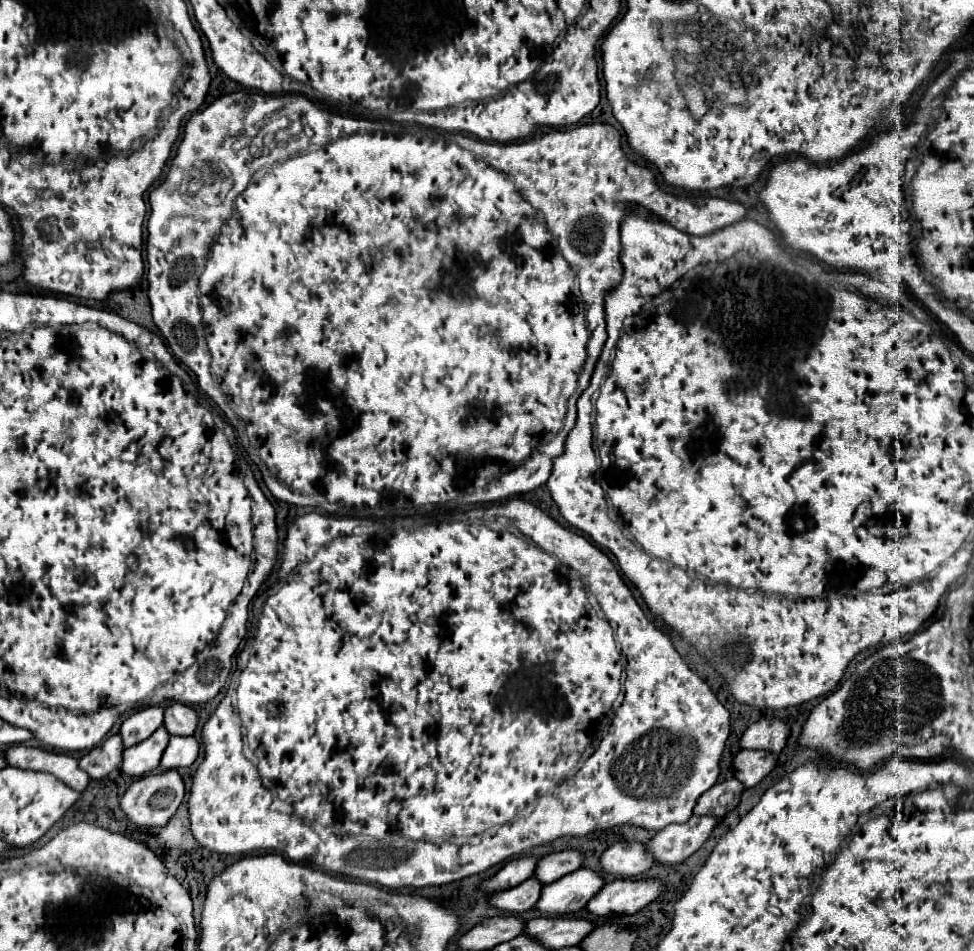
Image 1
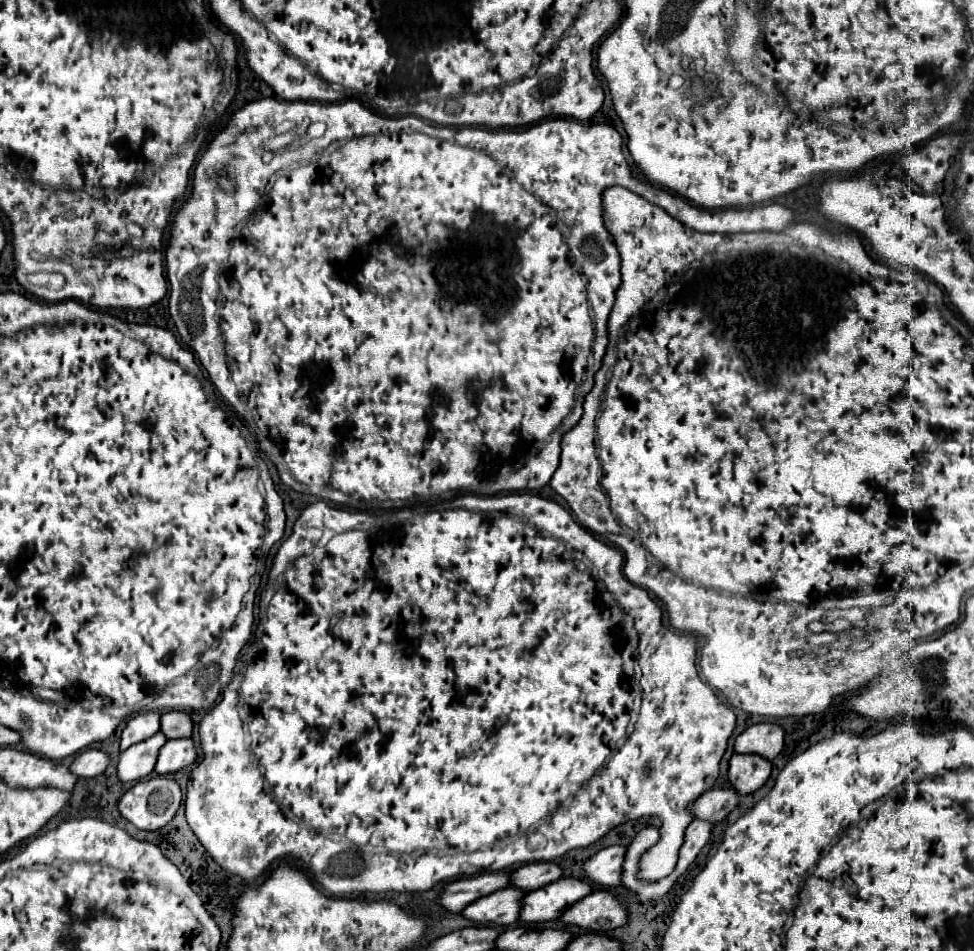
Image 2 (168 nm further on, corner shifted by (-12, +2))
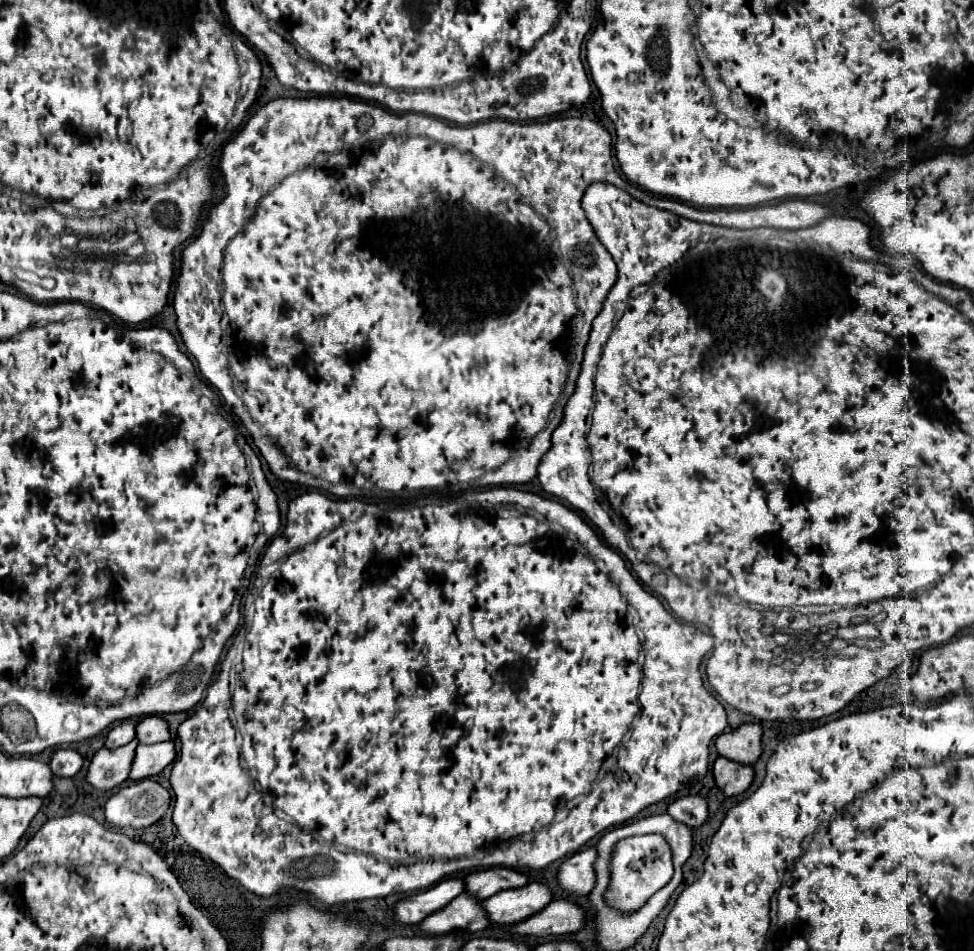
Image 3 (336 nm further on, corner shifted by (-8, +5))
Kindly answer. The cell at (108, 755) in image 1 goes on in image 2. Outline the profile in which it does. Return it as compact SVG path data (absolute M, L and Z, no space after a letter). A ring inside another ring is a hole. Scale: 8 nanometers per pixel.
M85 750L81 752L69 766L69 772L79 778L91 778L105 772L109 764L109 756L99 750Z

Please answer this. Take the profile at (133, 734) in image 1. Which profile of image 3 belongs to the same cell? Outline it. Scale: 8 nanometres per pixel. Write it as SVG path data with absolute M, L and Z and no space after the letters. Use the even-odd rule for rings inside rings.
M123 721L123 723L115 725L107 735L105 747L117 749L121 745L127 745L131 739L135 739L135 727L137 727L137 723L133 723L133 721Z

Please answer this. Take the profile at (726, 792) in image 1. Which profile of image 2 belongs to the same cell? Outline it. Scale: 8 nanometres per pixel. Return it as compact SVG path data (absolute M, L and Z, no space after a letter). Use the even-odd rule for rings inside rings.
M707 790L695 802L689 804L689 812L697 820L707 822L721 822L733 808L737 806L737 792L735 790Z

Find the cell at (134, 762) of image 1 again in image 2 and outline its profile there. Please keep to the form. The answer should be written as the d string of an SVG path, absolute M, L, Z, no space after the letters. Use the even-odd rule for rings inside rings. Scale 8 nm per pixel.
M157 732L151 738L123 750L119 754L119 762L117 762L117 778L123 784L147 778L153 772L153 764L157 762L157 752L159 752L161 744L165 744L165 742L167 742L165 736L161 736L161 732Z

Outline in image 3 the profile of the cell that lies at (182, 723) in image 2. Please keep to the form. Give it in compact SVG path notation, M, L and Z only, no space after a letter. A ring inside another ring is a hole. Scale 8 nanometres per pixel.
M149 715L139 721L137 725L137 739L141 743L159 743L159 741L171 741L169 723L163 717Z

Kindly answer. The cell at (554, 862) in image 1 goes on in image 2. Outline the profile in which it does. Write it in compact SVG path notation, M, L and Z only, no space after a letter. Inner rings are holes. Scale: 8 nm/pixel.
M531 862L525 864L521 868L517 868L515 872L511 872L509 876L509 886L511 888L519 888L523 892L531 892L537 888L543 888L545 884L559 880L561 878L561 868L553 862L545 864L545 862Z

